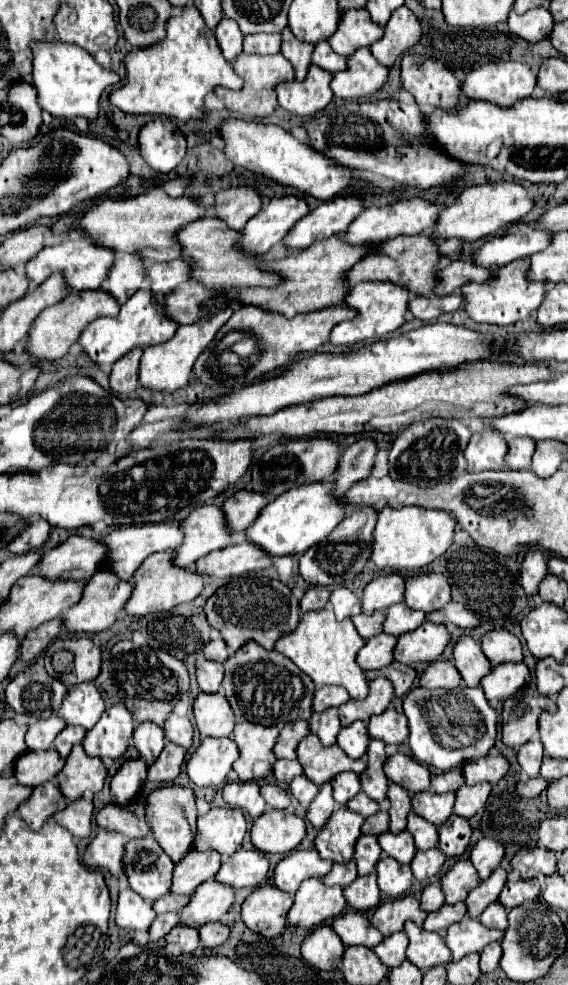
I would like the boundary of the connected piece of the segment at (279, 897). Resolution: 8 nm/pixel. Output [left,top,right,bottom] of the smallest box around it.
[241,884,293,938]

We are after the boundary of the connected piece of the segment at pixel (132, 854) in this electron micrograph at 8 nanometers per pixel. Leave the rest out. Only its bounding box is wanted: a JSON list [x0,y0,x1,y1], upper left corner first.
[125,836,173,900]

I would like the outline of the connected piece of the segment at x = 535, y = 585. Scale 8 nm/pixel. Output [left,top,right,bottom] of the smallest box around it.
[521,550,549,596]

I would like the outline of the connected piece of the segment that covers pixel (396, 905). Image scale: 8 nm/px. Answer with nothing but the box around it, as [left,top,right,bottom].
[371,896,427,936]

